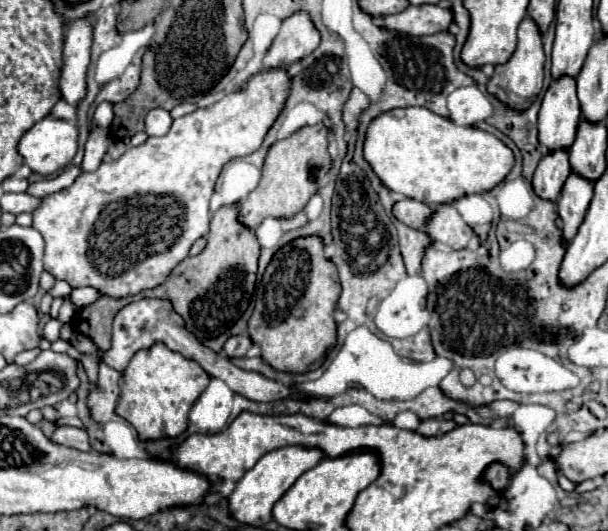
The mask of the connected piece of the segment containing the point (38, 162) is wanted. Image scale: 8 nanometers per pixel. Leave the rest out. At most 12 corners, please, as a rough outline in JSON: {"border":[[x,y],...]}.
{"border":[[45,117],[17,151],[53,175],[77,153],[77,125]]}

